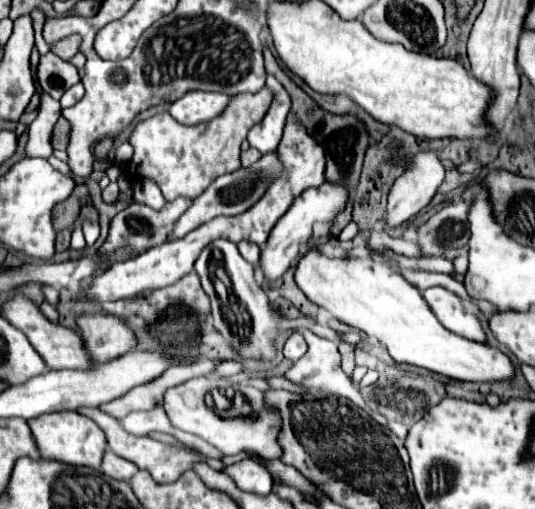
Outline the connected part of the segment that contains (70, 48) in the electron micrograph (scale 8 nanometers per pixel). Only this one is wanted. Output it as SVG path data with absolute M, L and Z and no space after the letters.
M73 34L61 42L55 44L55 48L51 50L53 54L59 54L63 60L69 60L71 56L77 54L79 50L79 44L81 44L81 36L79 34Z

